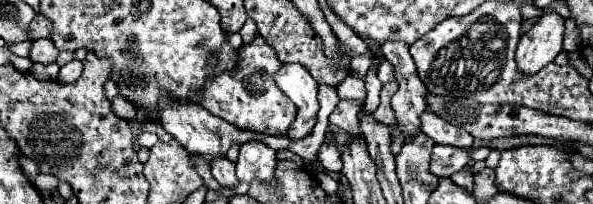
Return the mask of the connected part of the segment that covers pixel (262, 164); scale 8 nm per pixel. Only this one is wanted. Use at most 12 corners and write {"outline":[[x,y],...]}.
{"outline":[[261,141],[239,151],[237,179],[275,185],[275,151]]}

